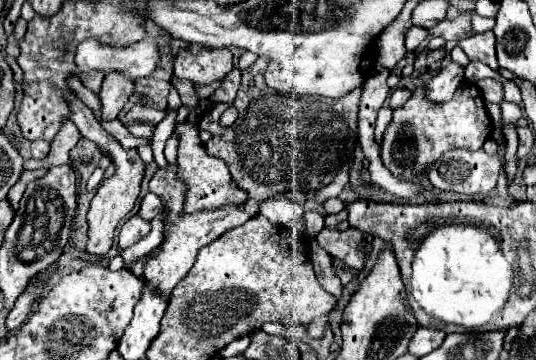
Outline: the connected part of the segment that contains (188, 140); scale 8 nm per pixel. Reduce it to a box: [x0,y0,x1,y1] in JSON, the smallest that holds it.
[175,122,247,212]

